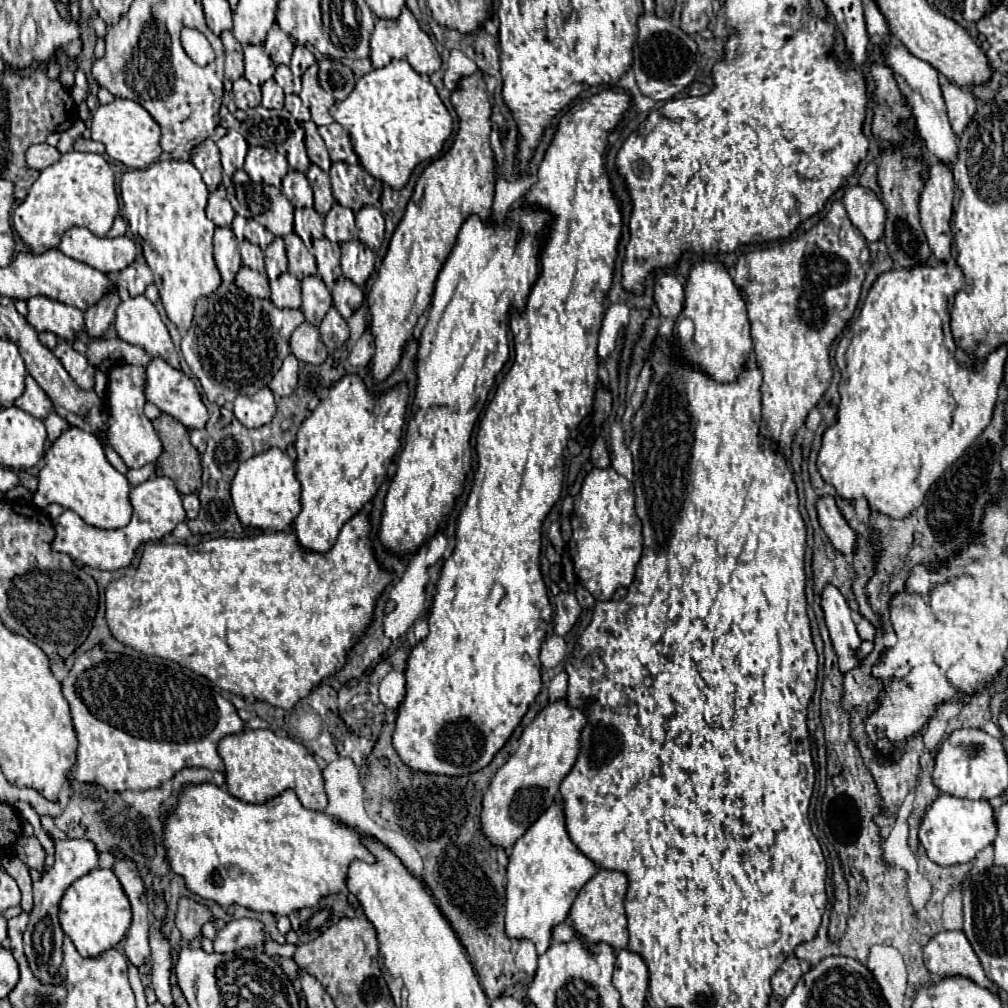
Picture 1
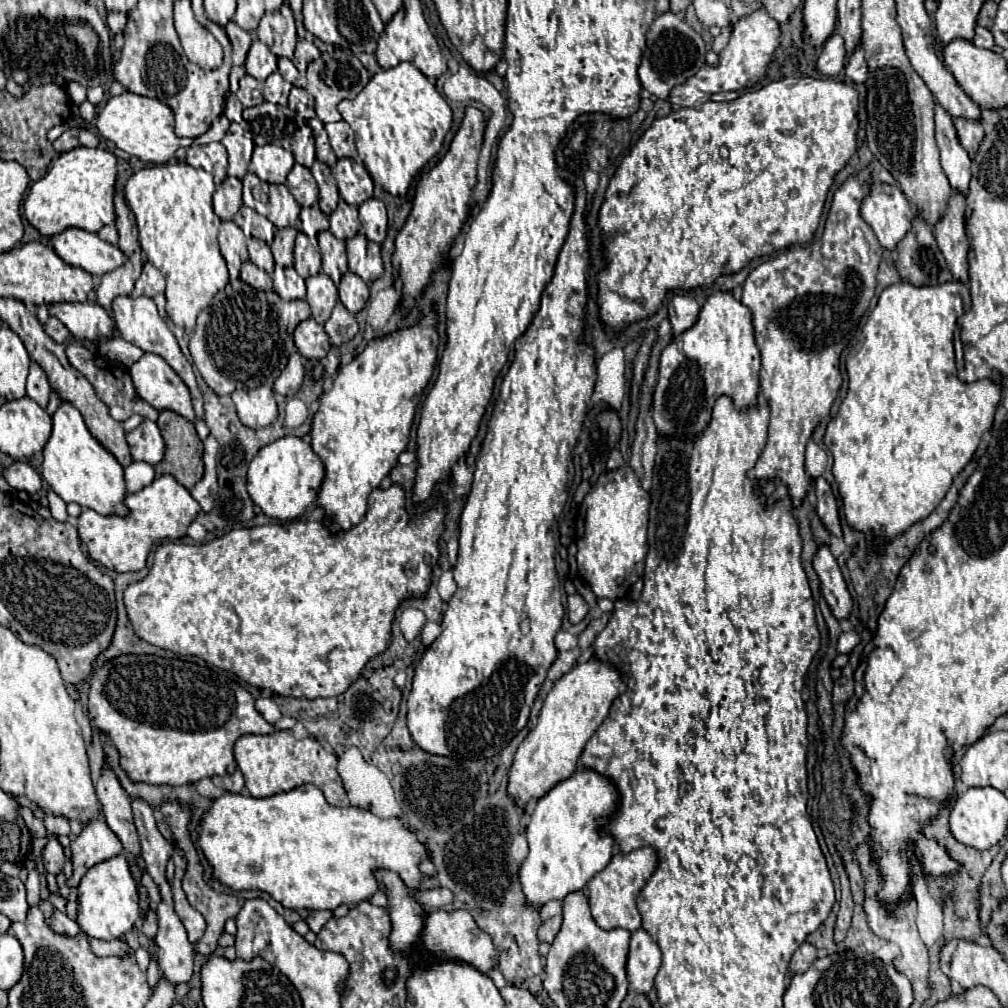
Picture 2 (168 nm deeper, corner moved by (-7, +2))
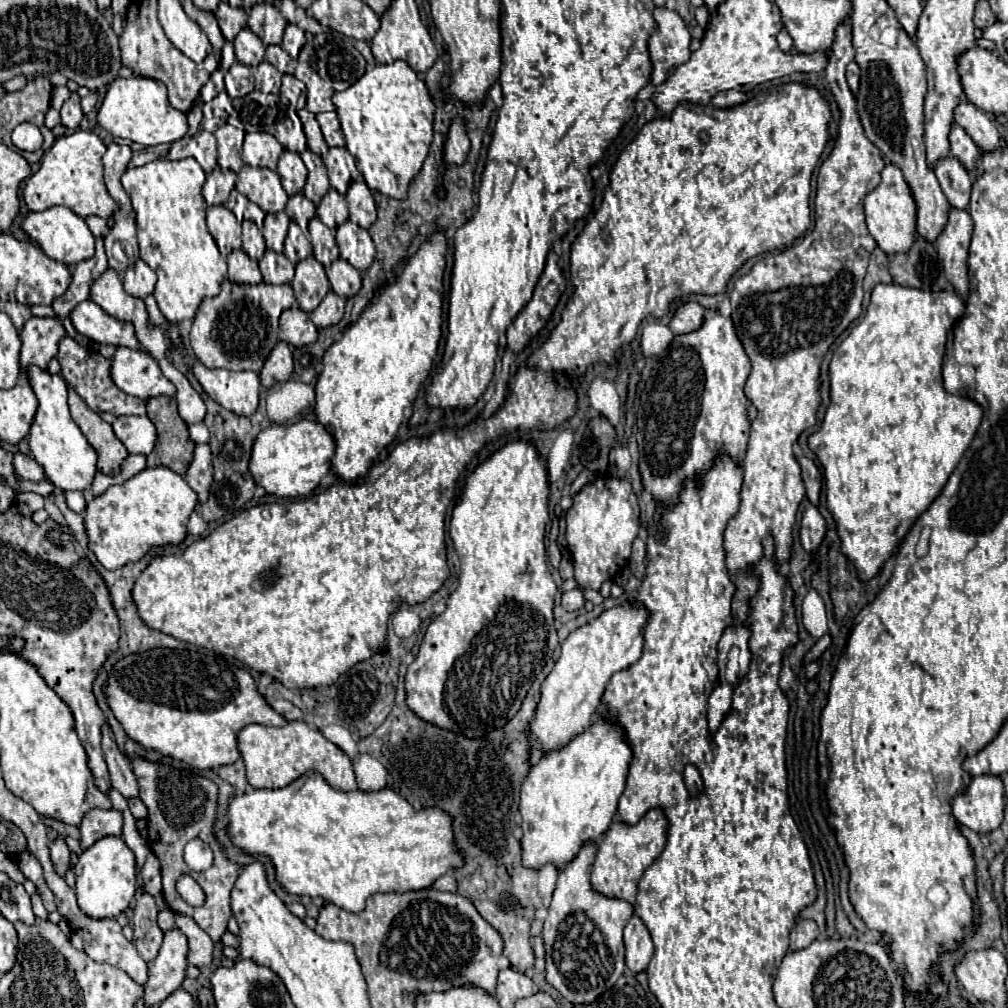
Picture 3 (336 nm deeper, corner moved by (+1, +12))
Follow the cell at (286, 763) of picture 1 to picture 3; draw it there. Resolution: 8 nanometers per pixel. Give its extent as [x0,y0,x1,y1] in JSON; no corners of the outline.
[238,720,358,792]

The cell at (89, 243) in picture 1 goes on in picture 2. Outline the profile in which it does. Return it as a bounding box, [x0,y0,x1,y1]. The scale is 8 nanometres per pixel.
[52,228,126,278]

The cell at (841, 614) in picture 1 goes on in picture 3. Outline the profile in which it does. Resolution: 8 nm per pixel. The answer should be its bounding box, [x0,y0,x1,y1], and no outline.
[800,502,826,552]

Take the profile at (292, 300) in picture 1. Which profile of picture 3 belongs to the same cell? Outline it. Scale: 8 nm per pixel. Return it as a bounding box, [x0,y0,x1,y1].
[260,250,294,284]

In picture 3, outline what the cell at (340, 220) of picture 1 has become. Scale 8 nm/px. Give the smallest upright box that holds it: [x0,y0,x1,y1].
[316,188,348,230]

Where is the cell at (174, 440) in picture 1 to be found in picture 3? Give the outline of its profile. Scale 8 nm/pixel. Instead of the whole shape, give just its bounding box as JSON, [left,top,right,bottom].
[148,396,194,474]

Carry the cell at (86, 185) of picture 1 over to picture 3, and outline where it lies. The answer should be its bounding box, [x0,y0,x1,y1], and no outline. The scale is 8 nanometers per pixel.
[24,130,114,218]

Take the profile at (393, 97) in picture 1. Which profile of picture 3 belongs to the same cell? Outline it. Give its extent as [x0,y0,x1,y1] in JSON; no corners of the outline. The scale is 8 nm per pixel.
[332,60,434,200]

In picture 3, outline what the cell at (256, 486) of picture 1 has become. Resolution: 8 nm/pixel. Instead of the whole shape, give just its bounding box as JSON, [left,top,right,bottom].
[250,420,334,498]

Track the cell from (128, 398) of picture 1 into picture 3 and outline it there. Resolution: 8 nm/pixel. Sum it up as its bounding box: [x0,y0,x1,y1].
[112,416,156,454]

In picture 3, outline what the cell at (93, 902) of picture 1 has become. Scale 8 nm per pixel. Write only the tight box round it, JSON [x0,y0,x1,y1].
[74,836,136,918]

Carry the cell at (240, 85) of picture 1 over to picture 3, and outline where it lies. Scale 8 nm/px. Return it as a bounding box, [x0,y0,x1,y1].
[224,64,254,98]

